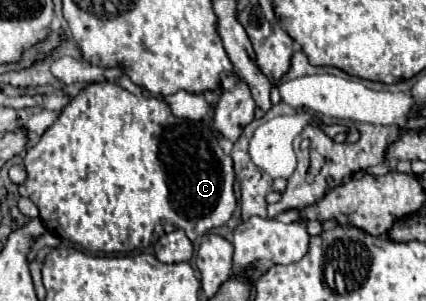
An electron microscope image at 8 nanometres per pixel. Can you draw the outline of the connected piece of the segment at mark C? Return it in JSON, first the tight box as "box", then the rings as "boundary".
{"box":[19,66,237,254],"boundary":[[[123,66],[107,68],[101,82],[91,82],[89,86],[85,86],[61,110],[61,114],[53,122],[53,126],[47,128],[45,134],[41,136],[41,140],[33,148],[27,150],[27,154],[23,158],[23,164],[25,164],[25,170],[27,170],[27,180],[19,186],[19,194],[25,196],[25,198],[31,198],[37,204],[37,208],[41,212],[41,220],[51,234],[65,238],[73,244],[79,244],[81,248],[85,248],[89,252],[127,254],[127,252],[133,252],[133,250],[145,250],[145,248],[153,246],[163,234],[169,234],[173,230],[185,230],[189,240],[195,242],[199,236],[211,232],[213,228],[223,226],[233,216],[233,210],[237,206],[237,198],[235,198],[235,190],[233,190],[233,182],[235,182],[233,158],[223,152],[223,148],[219,144],[219,136],[205,122],[197,122],[197,120],[189,120],[189,118],[177,118],[177,116],[173,116],[173,112],[171,112],[171,108],[165,100],[153,98],[153,96],[147,98],[143,94],[133,94],[129,90],[123,90],[123,86],[117,82],[121,76],[125,76]]]}

